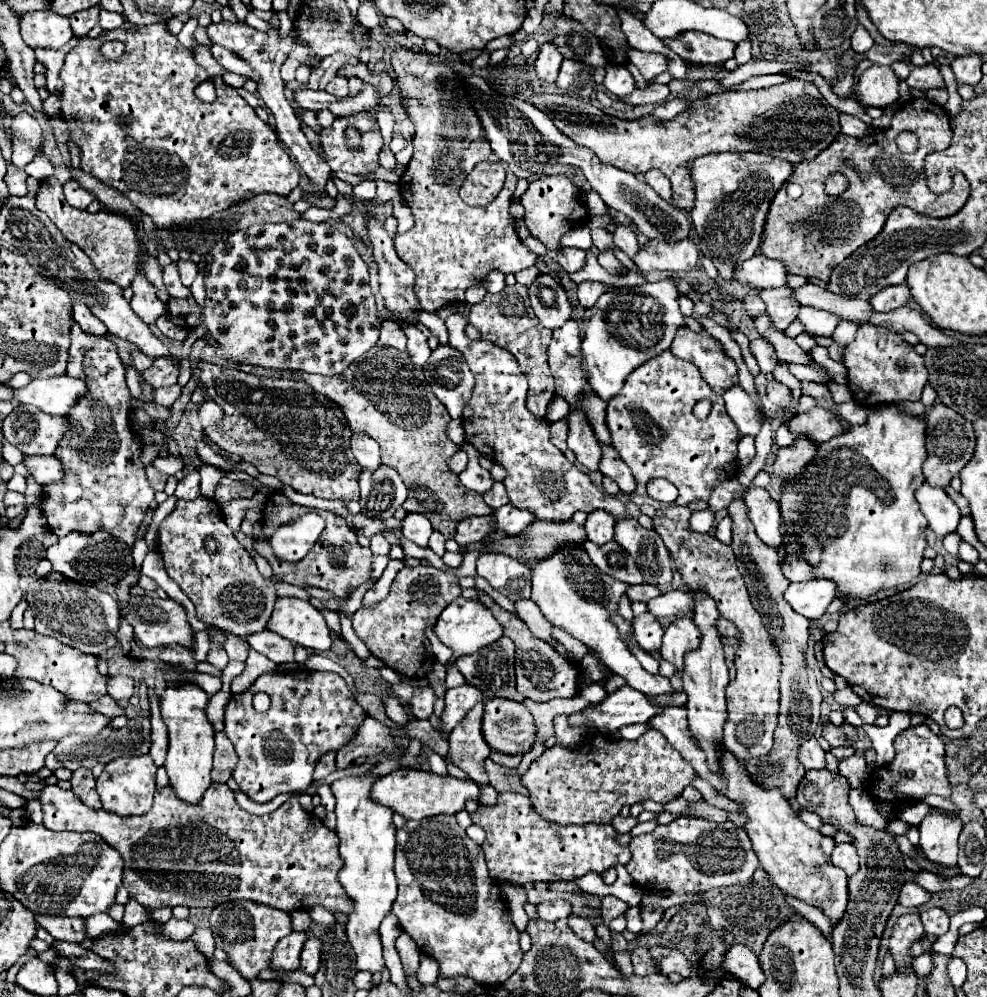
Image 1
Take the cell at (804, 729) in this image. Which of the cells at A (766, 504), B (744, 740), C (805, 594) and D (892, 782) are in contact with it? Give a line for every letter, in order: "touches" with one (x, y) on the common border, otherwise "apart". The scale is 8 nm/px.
A: touches (754, 528)
B: touches (771, 642)
C: touches (792, 607)
D: apart

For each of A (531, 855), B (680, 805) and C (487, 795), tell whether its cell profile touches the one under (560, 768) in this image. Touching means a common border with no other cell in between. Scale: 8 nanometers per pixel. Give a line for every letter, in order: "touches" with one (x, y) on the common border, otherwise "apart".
A: touches (557, 821)
B: touches (671, 799)
C: apart

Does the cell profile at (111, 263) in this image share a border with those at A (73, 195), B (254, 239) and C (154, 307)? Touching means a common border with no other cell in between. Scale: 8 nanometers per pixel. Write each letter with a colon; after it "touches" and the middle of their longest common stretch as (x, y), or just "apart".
A: touches (68, 202)
B: apart
C: touches (133, 277)

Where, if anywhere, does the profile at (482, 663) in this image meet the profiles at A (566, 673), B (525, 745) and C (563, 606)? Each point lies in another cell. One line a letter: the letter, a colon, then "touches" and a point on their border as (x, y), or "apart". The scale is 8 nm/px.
A: touches (515, 666)
B: touches (506, 698)
C: apart

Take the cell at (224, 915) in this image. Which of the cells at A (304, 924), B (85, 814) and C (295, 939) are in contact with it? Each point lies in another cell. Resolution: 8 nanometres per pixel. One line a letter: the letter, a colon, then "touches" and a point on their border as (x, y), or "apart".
A: touches (291, 922)
B: touches (251, 901)
C: touches (276, 944)

